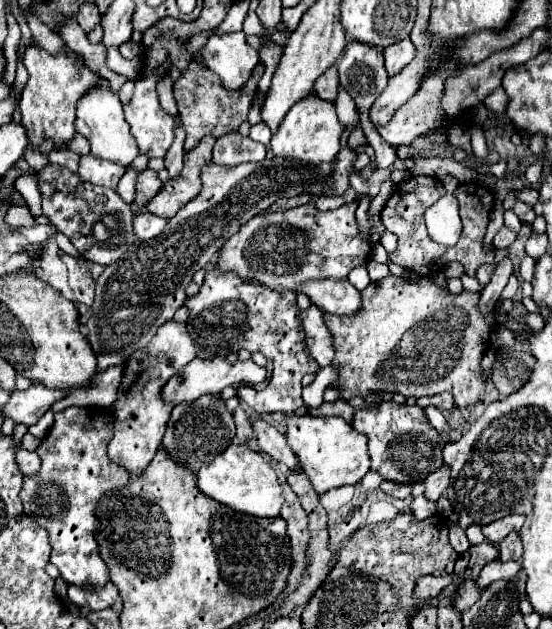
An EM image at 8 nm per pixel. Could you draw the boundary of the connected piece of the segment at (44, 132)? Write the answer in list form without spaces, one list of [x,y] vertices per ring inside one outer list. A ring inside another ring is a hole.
[[[32,45],[24,51],[24,65],[28,71],[28,81],[22,91],[22,99],[18,107],[22,113],[22,125],[28,131],[28,139],[34,151],[40,151],[40,145],[44,141],[52,141],[54,149],[68,149],[68,143],[76,135],[76,129],[74,129],[76,103],[90,89],[94,89],[100,81],[100,77],[92,73],[88,67],[78,69],[76,61],[82,61],[82,57],[78,59],[72,55],[52,57],[38,45]]]

